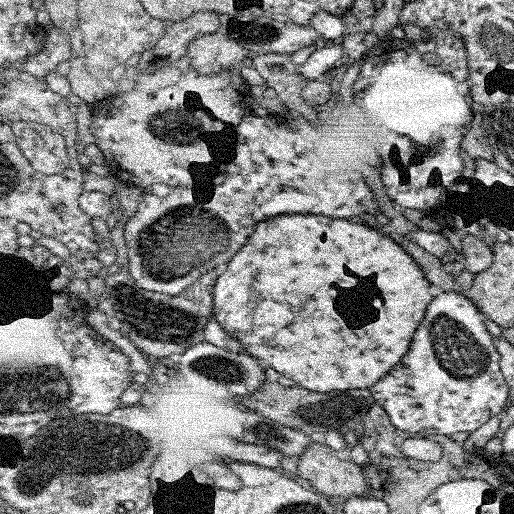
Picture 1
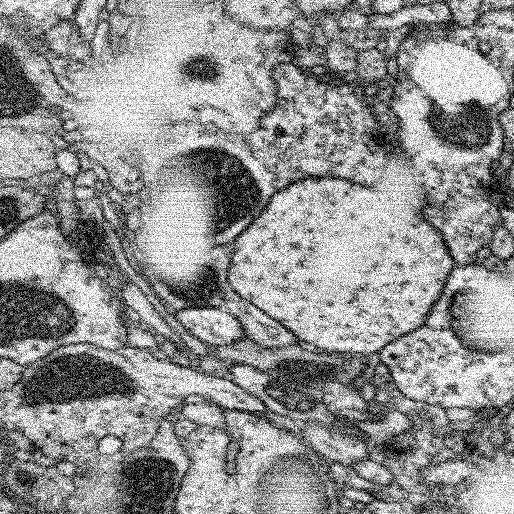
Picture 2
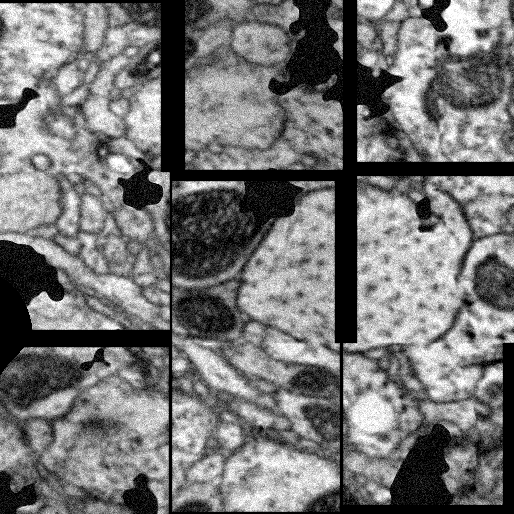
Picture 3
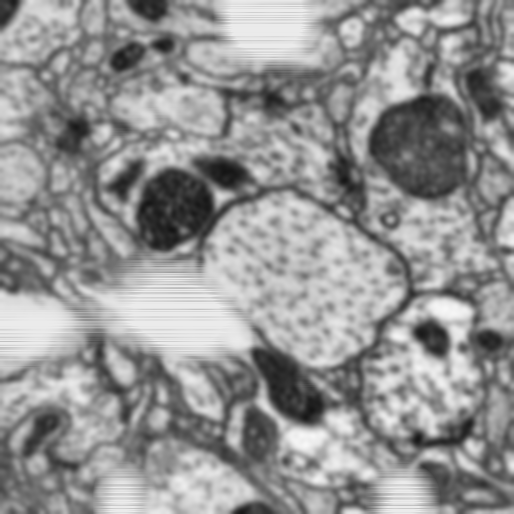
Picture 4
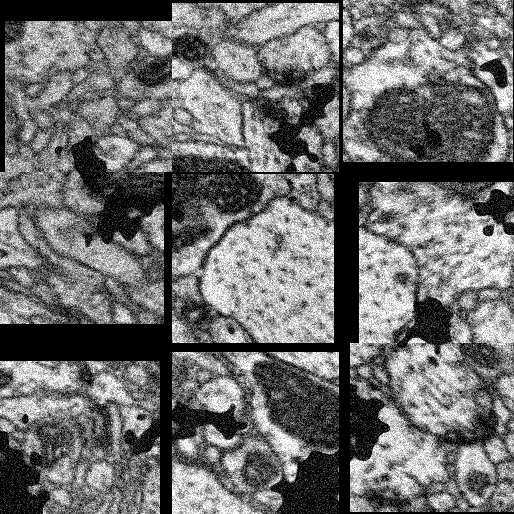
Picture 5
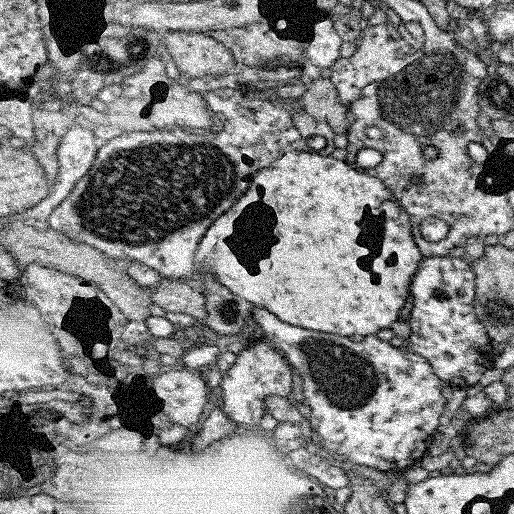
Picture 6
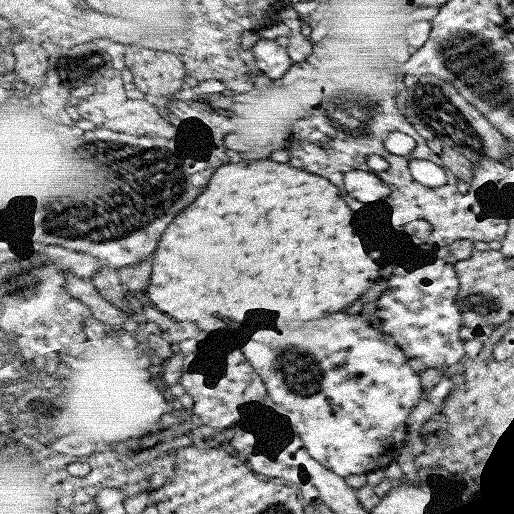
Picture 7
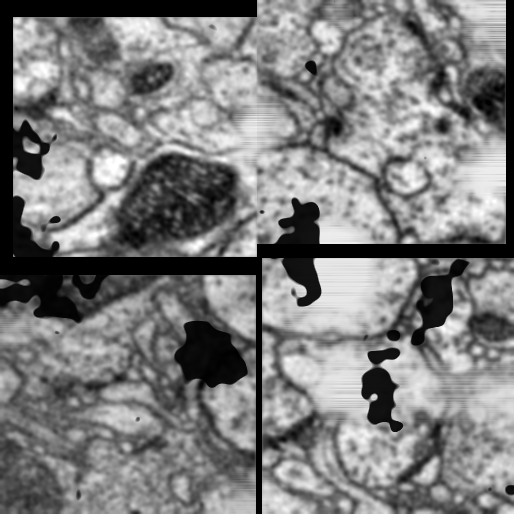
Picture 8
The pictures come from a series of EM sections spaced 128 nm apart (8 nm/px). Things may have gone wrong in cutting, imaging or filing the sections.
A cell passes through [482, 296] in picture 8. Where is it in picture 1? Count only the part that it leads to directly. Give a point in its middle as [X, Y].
[513, 284]

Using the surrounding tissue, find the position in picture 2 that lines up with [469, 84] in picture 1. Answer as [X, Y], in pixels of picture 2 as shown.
[513, 73]

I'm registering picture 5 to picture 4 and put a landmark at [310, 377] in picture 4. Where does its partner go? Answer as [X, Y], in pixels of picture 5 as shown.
[322, 389]

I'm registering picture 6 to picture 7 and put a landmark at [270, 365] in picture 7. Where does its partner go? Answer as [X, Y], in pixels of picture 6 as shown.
[319, 369]

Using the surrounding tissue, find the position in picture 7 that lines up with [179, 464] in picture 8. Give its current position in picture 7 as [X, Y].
[166, 443]

